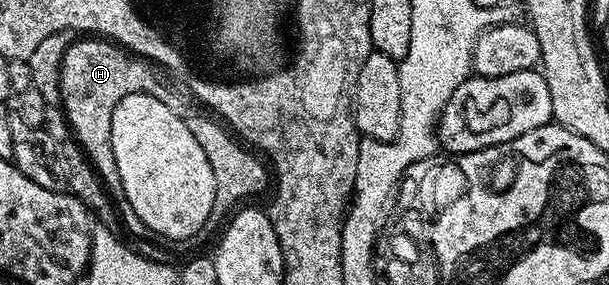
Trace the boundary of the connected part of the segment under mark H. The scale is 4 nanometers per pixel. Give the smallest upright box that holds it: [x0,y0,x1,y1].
[59,40,188,238]

